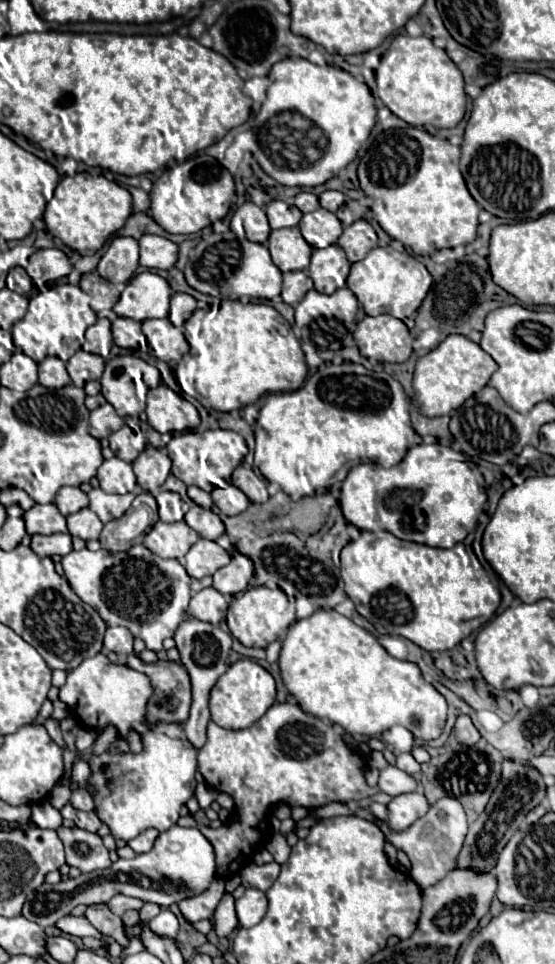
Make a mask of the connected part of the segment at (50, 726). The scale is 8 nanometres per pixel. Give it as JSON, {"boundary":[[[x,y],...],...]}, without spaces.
{"boundary":[[[48,717],[48,719],[44,721],[44,727],[46,727],[46,731],[50,733],[50,737],[64,749],[64,741],[62,741],[62,735],[60,735],[60,721],[56,721],[54,717]]]}

